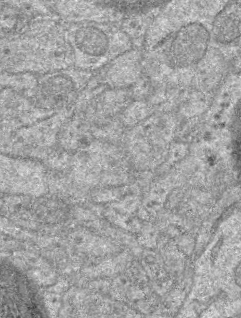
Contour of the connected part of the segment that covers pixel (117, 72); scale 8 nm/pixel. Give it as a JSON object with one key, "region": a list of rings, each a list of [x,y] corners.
{"region":[[[139,43],[95,73],[103,78],[108,88],[130,88],[143,74],[143,57]]]}

